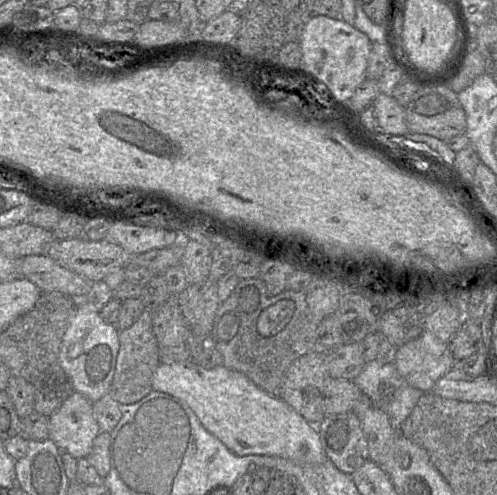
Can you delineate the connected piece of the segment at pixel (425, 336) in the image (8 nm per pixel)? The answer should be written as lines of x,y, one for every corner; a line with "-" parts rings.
424,331
417,338
398,347
394,365
400,376
413,388
430,392
437,381
448,373
456,364
448,342
442,342
430,331

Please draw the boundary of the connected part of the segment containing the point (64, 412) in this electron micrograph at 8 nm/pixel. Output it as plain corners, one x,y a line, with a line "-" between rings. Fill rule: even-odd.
74,391
48,416
48,432
49,439
61,452
67,452
76,459
86,458
100,433
93,414
93,402

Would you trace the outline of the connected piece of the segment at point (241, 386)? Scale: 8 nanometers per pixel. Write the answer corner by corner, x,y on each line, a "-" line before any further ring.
160,363
153,374
152,390
184,401
203,426
238,456
277,456
301,464
328,461
318,428
282,399
260,389
239,371
224,365
205,369
198,364

